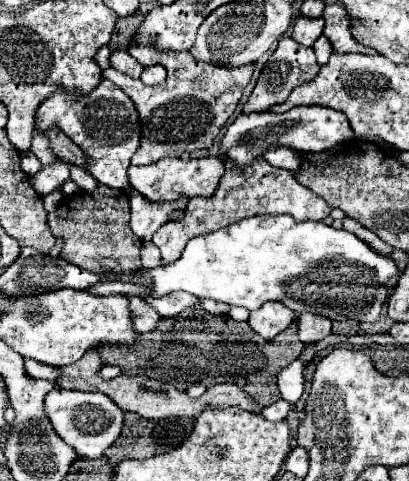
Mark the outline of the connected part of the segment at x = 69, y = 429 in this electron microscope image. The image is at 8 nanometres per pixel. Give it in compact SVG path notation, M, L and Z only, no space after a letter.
M54 389L46 397L48 417L52 417L56 433L76 449L78 457L96 459L100 457L120 435L124 411L110 401L104 393L84 393L84 391L62 391Z

